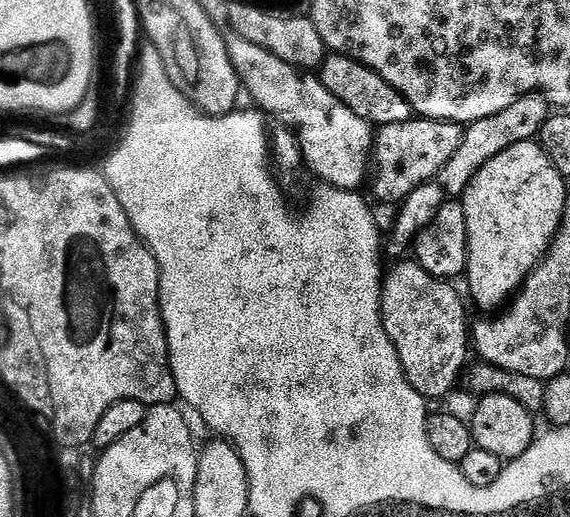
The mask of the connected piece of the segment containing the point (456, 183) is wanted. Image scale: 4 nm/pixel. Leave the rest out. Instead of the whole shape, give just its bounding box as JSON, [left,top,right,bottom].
[436,92,552,197]

